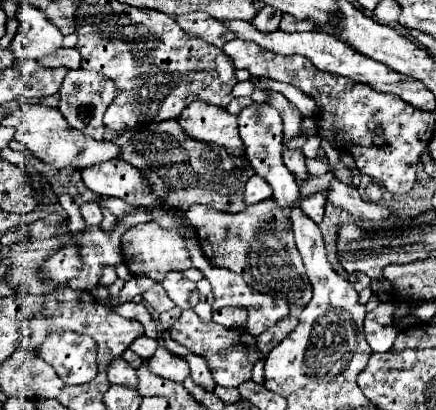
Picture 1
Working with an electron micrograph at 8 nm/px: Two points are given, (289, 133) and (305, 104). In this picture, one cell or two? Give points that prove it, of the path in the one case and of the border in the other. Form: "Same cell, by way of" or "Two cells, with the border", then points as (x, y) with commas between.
Two cells, with the border (267, 91), (272, 90), (284, 95), (286, 99), (289, 99), (300, 110), (300, 113), (303, 113), (305, 118)

